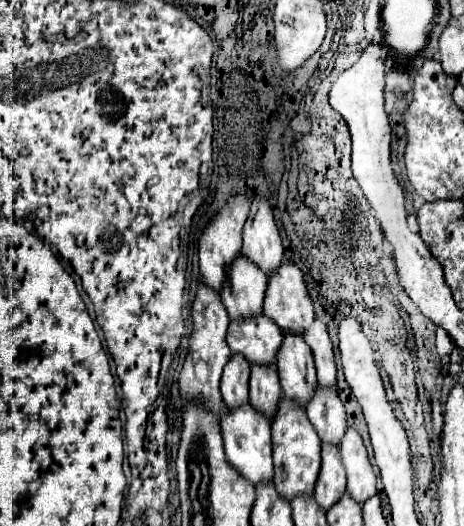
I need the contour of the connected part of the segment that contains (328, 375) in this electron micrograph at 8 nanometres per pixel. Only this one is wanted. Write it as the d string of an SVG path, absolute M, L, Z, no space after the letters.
M316 317L314 323L304 329L302 337L314 353L318 383L322 383L324 387L336 387L336 365L334 365L334 353L326 325Z

